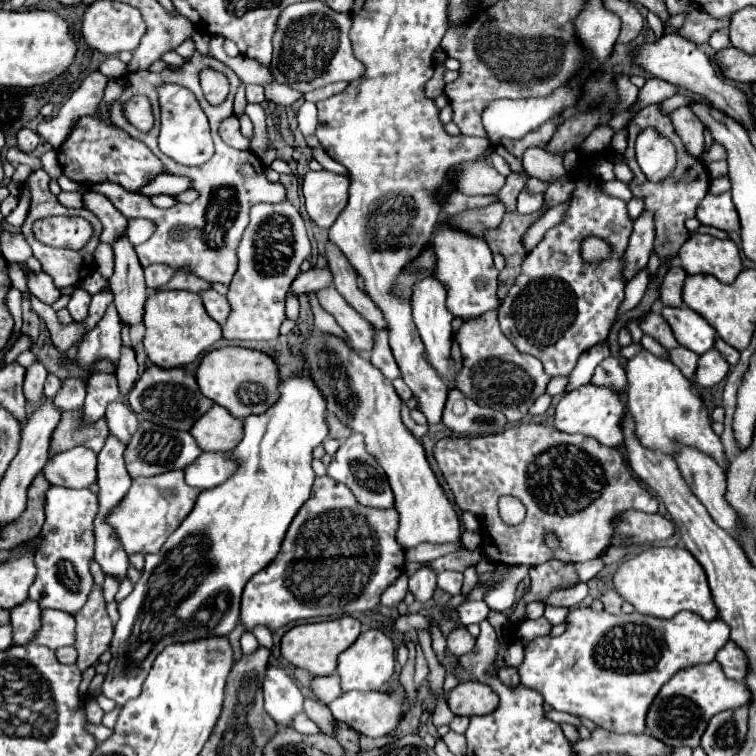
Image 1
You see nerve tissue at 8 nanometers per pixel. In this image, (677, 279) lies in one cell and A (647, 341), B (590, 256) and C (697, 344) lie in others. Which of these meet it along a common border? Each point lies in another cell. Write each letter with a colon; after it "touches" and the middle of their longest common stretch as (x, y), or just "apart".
A: apart
B: apart
C: touches (673, 306)

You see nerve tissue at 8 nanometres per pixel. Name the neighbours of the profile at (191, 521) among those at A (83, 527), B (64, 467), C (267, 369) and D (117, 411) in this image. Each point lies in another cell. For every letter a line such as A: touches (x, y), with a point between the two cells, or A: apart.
A: apart
B: apart
C: touches (268, 407)
D: apart

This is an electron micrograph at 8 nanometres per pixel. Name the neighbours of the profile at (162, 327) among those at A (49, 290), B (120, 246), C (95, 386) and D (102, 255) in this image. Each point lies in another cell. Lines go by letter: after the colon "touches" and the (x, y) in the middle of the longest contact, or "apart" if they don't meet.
A: apart
B: touches (144, 306)
C: apart
D: apart

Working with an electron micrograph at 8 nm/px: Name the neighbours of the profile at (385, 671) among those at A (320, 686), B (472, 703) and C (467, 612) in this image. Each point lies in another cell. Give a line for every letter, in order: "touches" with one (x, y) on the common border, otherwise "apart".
A: touches (340, 681)
B: apart
C: apart

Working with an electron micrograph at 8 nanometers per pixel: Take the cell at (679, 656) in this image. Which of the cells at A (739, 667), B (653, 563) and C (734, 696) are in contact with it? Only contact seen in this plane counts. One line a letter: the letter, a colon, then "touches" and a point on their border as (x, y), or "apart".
A: touches (720, 647)
B: touches (675, 614)
C: touches (667, 682)

